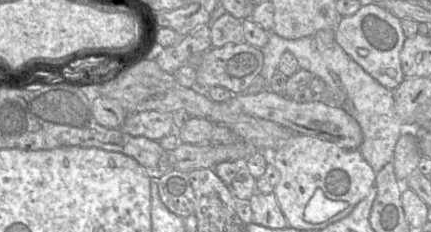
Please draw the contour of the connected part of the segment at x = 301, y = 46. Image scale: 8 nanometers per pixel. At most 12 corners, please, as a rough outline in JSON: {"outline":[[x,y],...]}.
{"outline":[[268,33],[266,87],[282,54],[325,81],[325,103],[363,133],[359,150],[378,173],[406,130],[393,91],[336,41]]}

